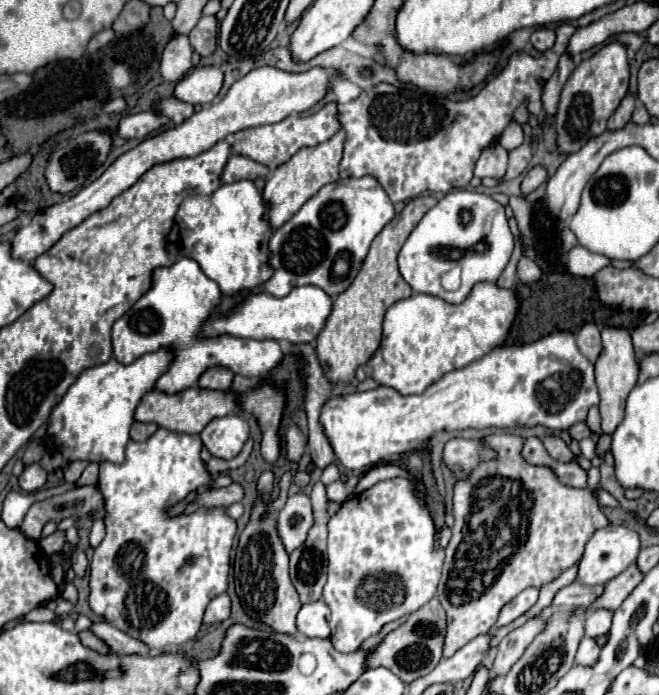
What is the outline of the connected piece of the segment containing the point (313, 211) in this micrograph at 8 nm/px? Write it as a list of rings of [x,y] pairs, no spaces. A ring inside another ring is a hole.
[[[374,176],[346,178],[322,186],[272,234],[268,250],[274,274],[264,282],[264,290],[272,296],[286,296],[292,286],[314,284],[330,296],[338,296],[356,278],[370,242],[392,218],[394,206]]]

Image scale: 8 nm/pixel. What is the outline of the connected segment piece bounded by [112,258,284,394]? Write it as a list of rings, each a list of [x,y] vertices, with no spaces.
[[[182,258],[172,266],[156,268],[152,276],[150,290],[112,326],[112,346],[114,356],[122,364],[130,364],[136,358],[156,352],[162,346],[170,346],[176,352],[176,360],[156,382],[156,388],[166,394],[176,394],[190,388],[196,378],[208,366],[228,366],[232,372],[242,376],[262,376],[268,374],[282,358],[282,348],[276,340],[252,340],[252,338],[200,338],[202,322],[212,314],[220,302],[220,288],[210,280],[198,262]]]

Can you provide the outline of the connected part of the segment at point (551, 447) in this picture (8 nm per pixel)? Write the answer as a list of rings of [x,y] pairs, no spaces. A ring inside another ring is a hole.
[[[548,436],[548,438],[544,438],[544,448],[548,450],[548,454],[554,458],[554,460],[558,460],[558,462],[570,462],[574,456],[572,456],[572,452],[570,452],[570,448],[564,444],[564,440],[562,438],[558,438],[558,436]]]

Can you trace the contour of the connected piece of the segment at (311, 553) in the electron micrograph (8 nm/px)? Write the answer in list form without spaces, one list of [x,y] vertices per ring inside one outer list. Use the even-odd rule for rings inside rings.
[[[316,482],[310,494],[312,500],[312,510],[314,510],[314,524],[308,532],[306,542],[290,554],[290,578],[292,584],[300,596],[300,602],[316,602],[322,596],[324,588],[324,578],[326,578],[326,568],[328,568],[328,558],[326,558],[326,524],[328,524],[328,498],[326,498],[326,486],[322,482]]]

